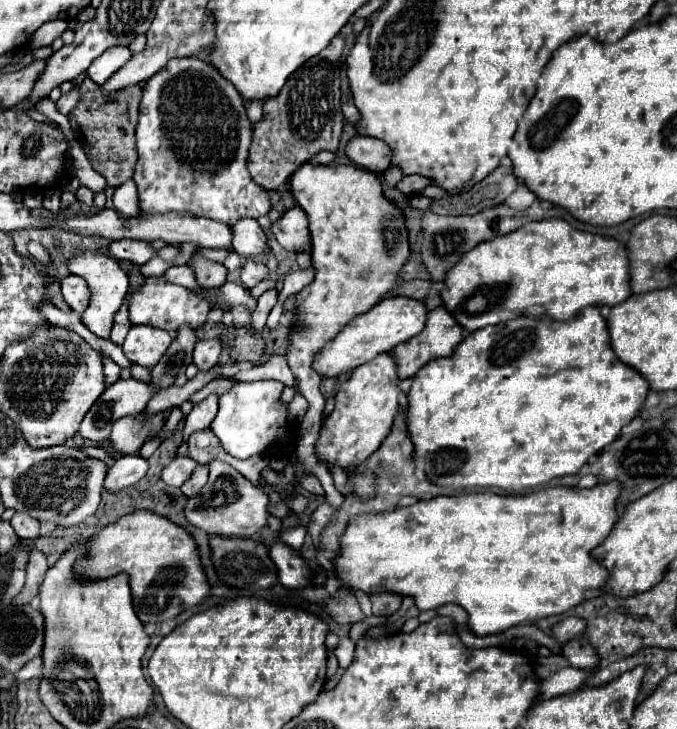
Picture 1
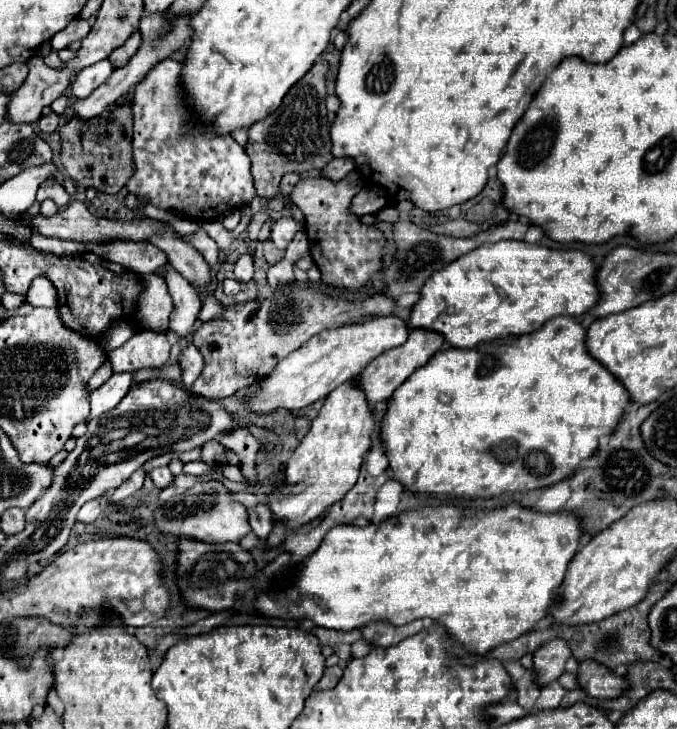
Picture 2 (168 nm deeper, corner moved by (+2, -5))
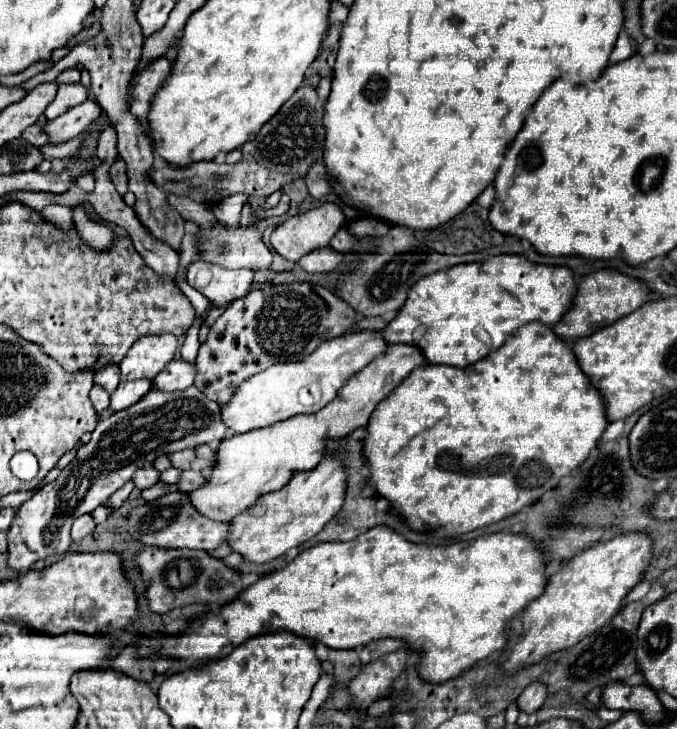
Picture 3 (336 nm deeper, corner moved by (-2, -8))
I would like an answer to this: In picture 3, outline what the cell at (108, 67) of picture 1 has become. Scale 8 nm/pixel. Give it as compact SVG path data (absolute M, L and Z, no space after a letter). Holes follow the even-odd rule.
M67 83L67 85L59 85L57 97L53 99L53 103L47 107L45 117L47 119L55 119L61 113L65 113L67 109L83 103L89 99L89 89L83 87L83 83Z

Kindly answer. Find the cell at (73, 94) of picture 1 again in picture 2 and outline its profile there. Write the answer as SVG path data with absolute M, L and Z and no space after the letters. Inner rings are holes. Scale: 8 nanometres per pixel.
M49 114L49 116L43 116L41 120L39 120L39 130L41 132L55 132L57 130L57 126L59 126L59 116L57 114Z

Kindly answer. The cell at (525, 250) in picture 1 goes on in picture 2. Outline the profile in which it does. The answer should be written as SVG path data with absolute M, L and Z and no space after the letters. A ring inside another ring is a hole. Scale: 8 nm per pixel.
M503 240L497 244L479 246L471 254L457 258L445 268L431 274L421 290L419 302L413 306L411 316L407 320L407 328L423 328L433 330L445 338L445 342L453 348L471 350L481 342L519 336L539 330L543 322L555 316L571 316L579 318L595 302L599 300L599 290L595 290L595 264L591 256L581 250L549 250L537 244Z

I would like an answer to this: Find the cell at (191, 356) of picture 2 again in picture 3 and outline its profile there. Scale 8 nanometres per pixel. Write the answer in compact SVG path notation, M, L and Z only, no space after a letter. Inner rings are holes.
M179 357L167 363L167 369L163 369L163 373L159 373L153 379L153 387L161 391L175 391L191 387L193 381L195 381L195 363Z

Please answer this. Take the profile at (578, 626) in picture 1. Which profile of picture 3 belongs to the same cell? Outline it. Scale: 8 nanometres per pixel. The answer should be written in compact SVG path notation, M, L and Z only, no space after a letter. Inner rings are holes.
M533 681L533 685L527 685L525 691L519 695L519 699L517 699L519 709L525 713L533 713L533 711L541 709L545 703L545 695L547 695L547 691L543 689L543 685L539 685L539 681Z

